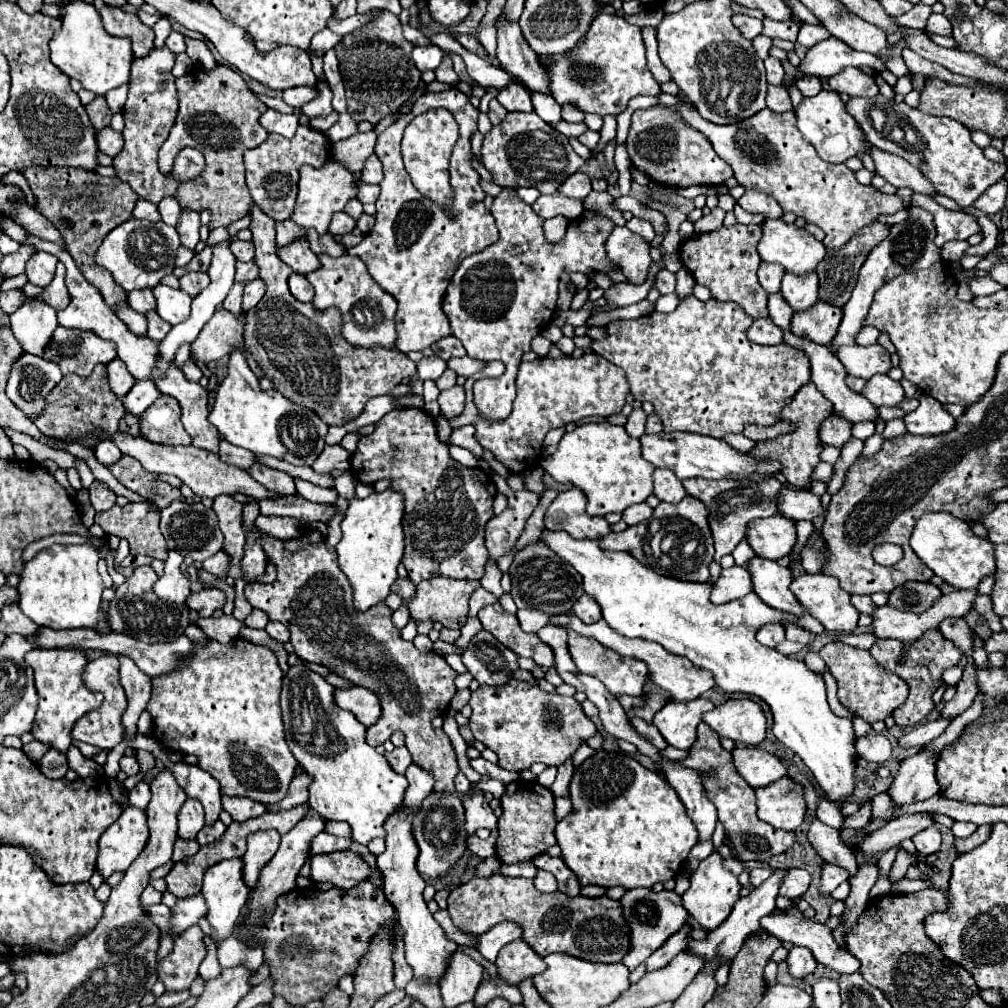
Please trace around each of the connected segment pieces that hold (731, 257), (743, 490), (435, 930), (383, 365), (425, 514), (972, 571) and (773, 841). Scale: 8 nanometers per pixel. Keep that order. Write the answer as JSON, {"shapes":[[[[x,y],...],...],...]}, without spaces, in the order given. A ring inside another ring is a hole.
{"shapes":[[[[738,223],[732,227],[722,227],[712,233],[694,235],[688,241],[684,241],[680,247],[680,259],[684,267],[694,275],[694,279],[712,291],[712,297],[716,301],[736,301],[754,319],[768,317],[768,305],[766,305],[768,295],[766,291],[762,291],[762,285],[758,283],[756,277],[758,265],[762,261],[756,249],[760,237],[762,237],[760,225]]],[[[684,479],[682,485],[686,487],[686,493],[700,499],[702,503],[706,503],[710,515],[708,515],[708,523],[710,523],[710,531],[714,535],[714,561],[720,561],[724,555],[732,553],[734,547],[742,541],[746,525],[756,519],[756,517],[772,517],[774,513],[778,513],[778,503],[776,503],[776,495],[782,487],[782,483],[778,479],[762,479],[762,481],[750,481],[750,479],[720,479],[720,481],[712,481],[712,479]]],[[[412,763],[406,769],[406,779],[408,779],[408,789],[404,795],[404,811],[398,811],[386,821],[386,851],[376,857],[376,869],[382,875],[382,885],[386,899],[390,905],[396,909],[398,921],[404,927],[404,943],[406,943],[406,961],[414,969],[414,977],[428,977],[432,983],[438,983],[444,969],[446,961],[456,951],[456,943],[446,937],[444,929],[438,925],[438,921],[432,917],[432,913],[426,907],[426,901],[422,899],[422,891],[426,887],[426,881],[418,875],[416,871],[416,857],[418,857],[418,845],[412,837],[412,817],[416,815],[414,809],[420,807],[422,799],[434,789],[434,775],[430,771],[418,767]]],[[[252,205],[248,215],[252,219],[248,229],[252,231],[256,247],[254,261],[266,283],[266,295],[254,309],[246,311],[246,349],[256,357],[266,377],[274,383],[274,389],[284,397],[316,411],[326,425],[344,425],[364,411],[368,399],[388,395],[404,377],[412,377],[416,363],[398,349],[364,349],[346,343],[342,335],[342,313],[338,309],[318,311],[312,303],[294,299],[286,285],[292,271],[276,255],[276,221],[264,215],[258,205]],[[280,325],[282,333],[278,331]]],[[[394,409],[390,413],[386,413],[380,423],[376,423],[376,431],[372,435],[366,435],[360,443],[358,443],[358,449],[356,453],[352,453],[352,467],[350,467],[352,475],[356,481],[360,483],[366,483],[366,485],[374,485],[376,481],[380,479],[390,479],[392,481],[392,489],[396,491],[402,491],[406,495],[406,513],[404,513],[404,535],[406,535],[406,549],[404,549],[404,567],[408,571],[408,577],[412,579],[412,583],[420,583],[422,579],[430,579],[430,577],[436,577],[436,575],[446,575],[446,577],[452,577],[452,579],[482,579],[484,575],[484,565],[488,561],[488,551],[486,551],[486,545],[484,545],[484,525],[486,521],[492,517],[492,501],[496,497],[496,487],[494,487],[494,481],[488,473],[484,473],[482,469],[474,467],[474,469],[468,469],[460,463],[456,463],[450,453],[448,453],[448,445],[440,443],[438,437],[436,437],[436,425],[434,425],[434,419],[422,411],[422,409]]],[[[926,513],[920,517],[910,547],[914,553],[954,589],[976,589],[978,583],[996,571],[994,543],[972,533],[970,523],[948,513]]],[[[704,721],[698,725],[698,739],[690,749],[690,755],[682,761],[682,765],[698,769],[702,773],[714,771],[704,777],[704,789],[706,789],[708,797],[714,801],[714,805],[718,809],[718,819],[722,821],[722,825],[730,837],[730,843],[736,847],[740,861],[766,861],[778,853],[784,853],[788,847],[792,847],[794,833],[776,831],[774,827],[770,827],[768,823],[758,819],[754,789],[750,785],[746,785],[746,781],[738,775],[738,771],[732,763],[732,753],[728,753],[720,747],[718,733],[714,729],[710,729]]]]}

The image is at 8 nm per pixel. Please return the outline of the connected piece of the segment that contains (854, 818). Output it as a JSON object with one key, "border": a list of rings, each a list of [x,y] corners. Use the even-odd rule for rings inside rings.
{"border":[[[866,801],[866,805],[862,805],[858,813],[854,813],[854,815],[850,815],[850,817],[846,817],[846,819],[844,819],[842,831],[864,827],[864,825],[870,821],[870,813],[872,813],[872,805],[870,805],[870,801]]]}

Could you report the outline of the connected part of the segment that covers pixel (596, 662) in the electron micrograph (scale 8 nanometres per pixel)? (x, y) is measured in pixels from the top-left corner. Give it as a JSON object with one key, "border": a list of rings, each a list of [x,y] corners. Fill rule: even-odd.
{"border":[[[568,629],[568,651],[570,651],[572,661],[576,663],[576,667],[582,673],[588,673],[588,675],[600,679],[612,695],[634,695],[634,697],[642,695],[644,681],[648,677],[646,663],[636,661],[636,659],[622,659],[616,651],[610,651],[610,649],[602,647],[602,643],[598,643],[596,639],[576,635],[576,631],[570,631],[570,629]]]}

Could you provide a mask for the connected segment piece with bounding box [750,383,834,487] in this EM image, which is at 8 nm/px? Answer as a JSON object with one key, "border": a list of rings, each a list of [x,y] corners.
{"border":[[[806,383],[794,397],[792,397],[792,403],[786,405],[782,409],[782,419],[784,421],[792,421],[796,425],[796,431],[790,433],[790,435],[782,435],[778,439],[772,439],[772,441],[760,441],[756,449],[752,449],[750,453],[756,457],[756,459],[778,459],[780,463],[784,463],[784,469],[782,469],[782,475],[786,477],[788,483],[796,485],[796,487],[804,487],[812,475],[812,469],[816,463],[820,463],[820,437],[818,437],[818,429],[820,429],[820,423],[830,417],[834,413],[834,409],[830,407],[830,401],[814,387],[814,383]]]}

